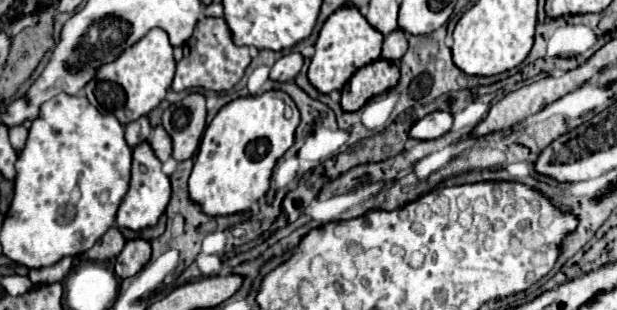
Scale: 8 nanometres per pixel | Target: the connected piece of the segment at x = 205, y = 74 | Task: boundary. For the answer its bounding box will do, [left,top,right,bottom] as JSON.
[172,17,250,91]

